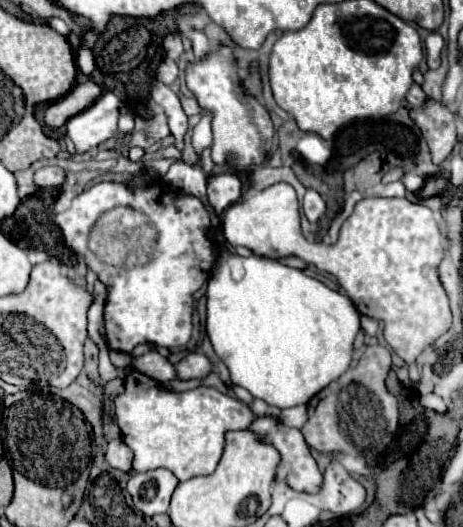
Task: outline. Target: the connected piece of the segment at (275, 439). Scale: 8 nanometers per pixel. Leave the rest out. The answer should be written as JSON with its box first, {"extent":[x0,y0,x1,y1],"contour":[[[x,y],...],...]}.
{"extent":[250,417,322,493],"contour":[[[256,417],[250,429],[280,451],[282,465],[288,467],[286,479],[292,489],[306,493],[318,491],[322,483],[322,473],[314,457],[310,455],[300,429],[286,427],[282,421],[270,417]]]}

